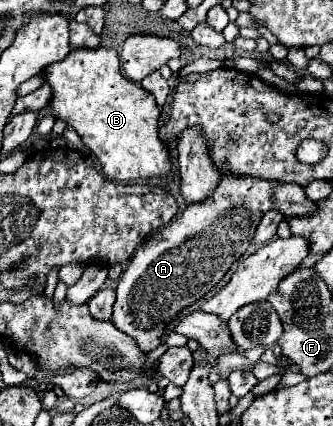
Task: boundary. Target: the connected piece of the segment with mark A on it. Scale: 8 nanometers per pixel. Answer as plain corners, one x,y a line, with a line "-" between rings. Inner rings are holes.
223,174
219,180
219,186
205,202
189,204
179,218
175,218
165,228
153,232
149,238
141,242
141,246
129,260
127,270
119,278
117,302
113,306
111,322
121,332
135,338
141,350
147,350
147,352
155,350
161,344
161,338
165,336
165,328
171,326
177,314
183,312
187,306
205,298
223,280
229,268
247,252
249,244
253,242
259,220
267,210
279,210
287,218
293,218
293,216
309,216
317,208
315,208
315,202
307,200
305,190
297,184
279,184
273,180

